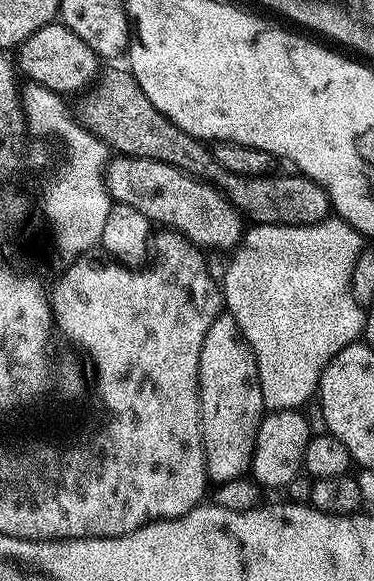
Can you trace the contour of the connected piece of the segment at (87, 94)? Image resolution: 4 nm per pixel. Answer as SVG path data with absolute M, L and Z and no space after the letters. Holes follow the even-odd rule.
M109 69L100 74L76 98L75 116L83 128L91 131L114 154L126 157L155 159L167 163L189 177L206 181L226 197L238 213L258 225L314 225L330 216L329 196L311 178L304 175L293 177L252 177L235 175L215 159L212 148L200 137L192 137L171 119L167 119L143 95L143 87L134 79L133 74L121 69ZM105 73L105 74L104 74ZM249 216L249 217L248 217Z

